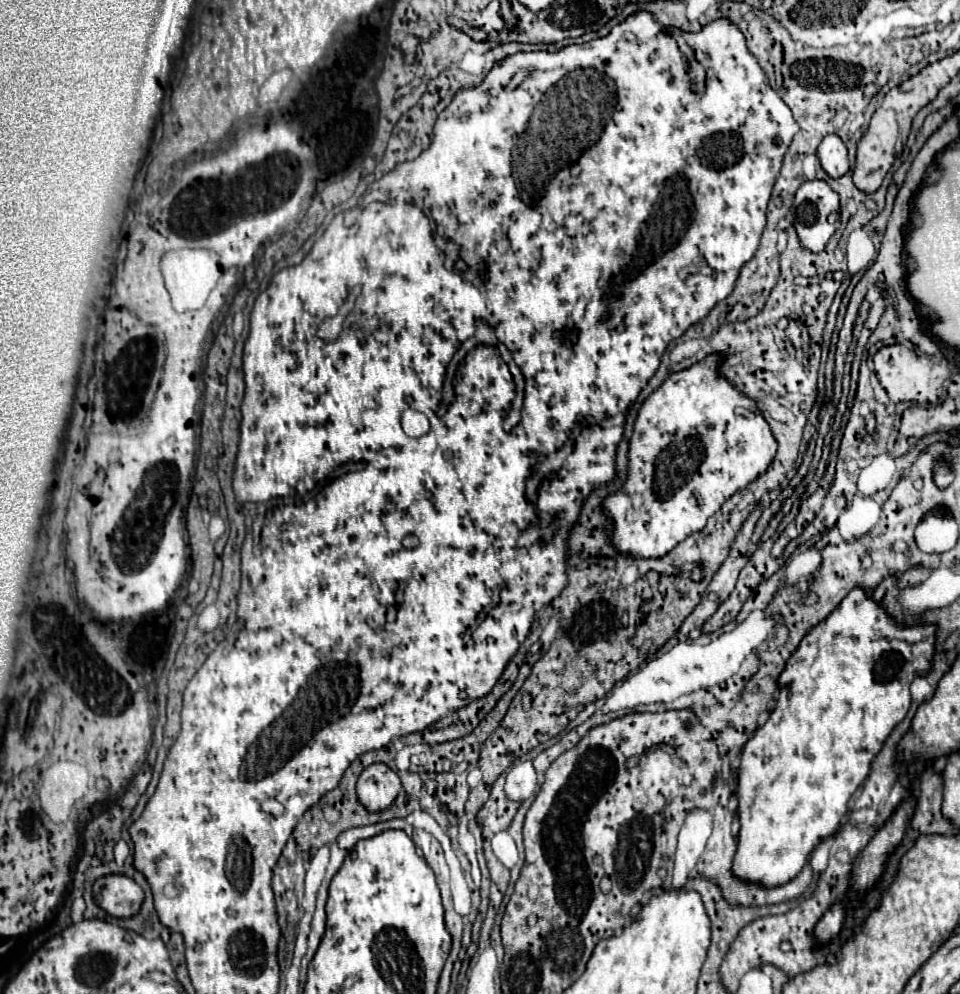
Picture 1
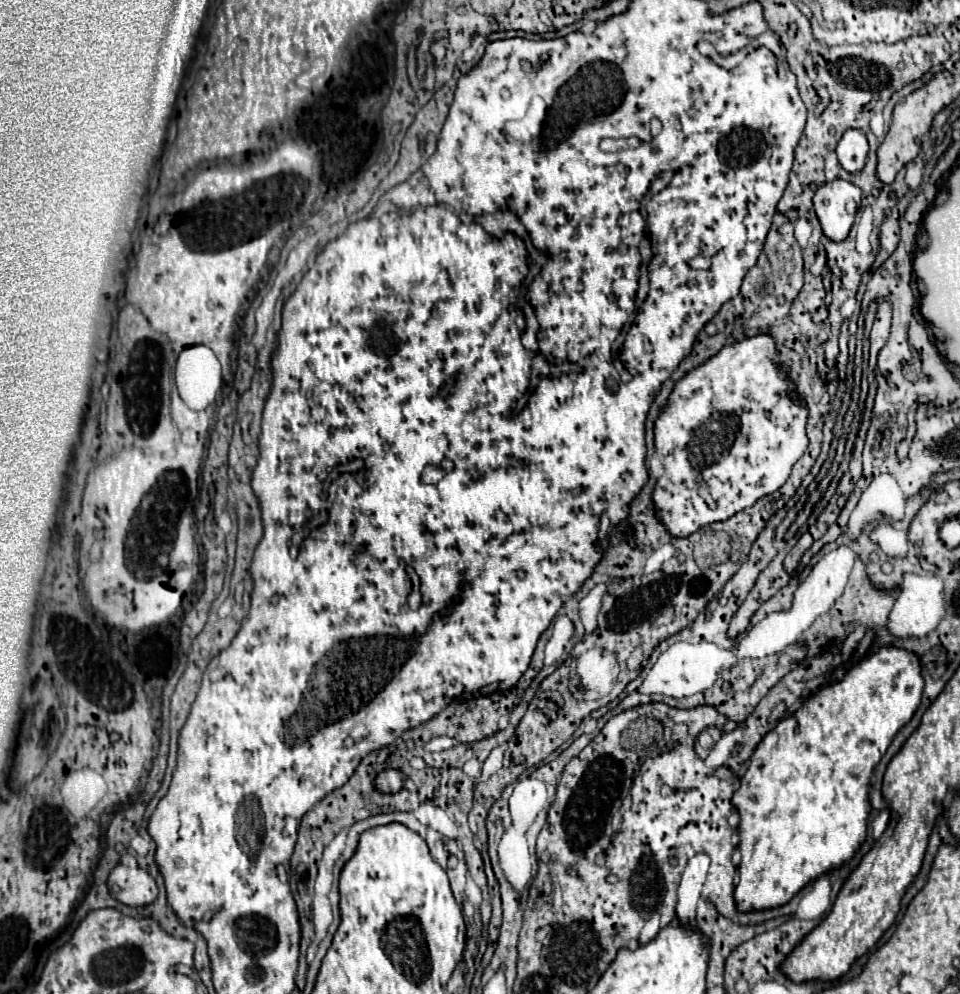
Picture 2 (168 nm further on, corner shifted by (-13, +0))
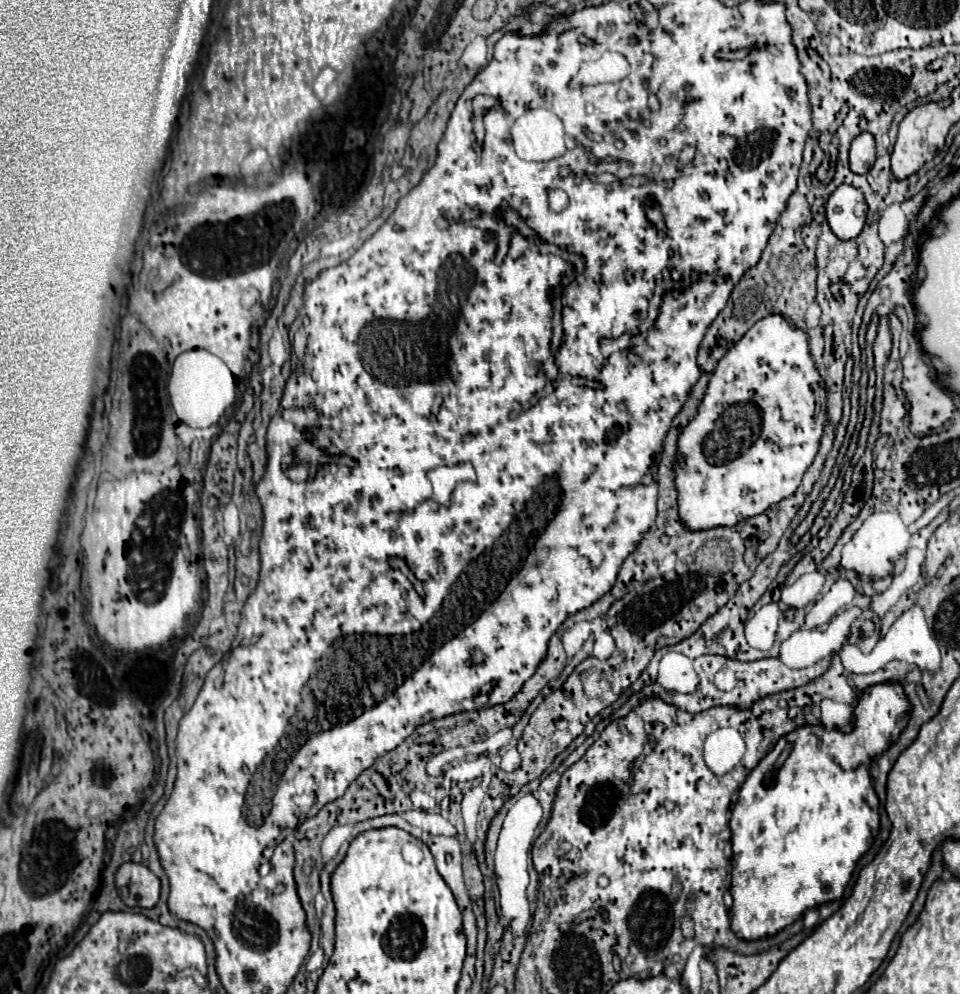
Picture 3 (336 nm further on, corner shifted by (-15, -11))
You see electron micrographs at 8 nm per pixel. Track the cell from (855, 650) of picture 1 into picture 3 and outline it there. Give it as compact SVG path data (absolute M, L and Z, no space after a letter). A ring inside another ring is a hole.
M878 683L866 687L854 707L852 731L828 731L824 725L802 725L784 735L772 751L752 769L740 787L738 801L732 807L732 931L740 939L760 939L778 933L794 923L804 911L840 899L852 879L858 859L868 851L880 829L878 797L872 787L870 763L878 759L900 737L912 715L910 699L900 683ZM792 741L794 749L778 765L784 745Z

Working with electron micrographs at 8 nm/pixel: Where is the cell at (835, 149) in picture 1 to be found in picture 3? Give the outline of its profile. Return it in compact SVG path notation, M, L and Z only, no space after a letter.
M870 133L858 135L850 145L850 171L864 175L874 165L874 159L876 159L874 137Z

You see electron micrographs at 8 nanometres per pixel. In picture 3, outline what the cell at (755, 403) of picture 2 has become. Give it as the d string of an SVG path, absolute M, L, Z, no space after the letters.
M768 315L720 359L708 391L700 401L696 419L680 431L678 443L678 513L688 531L714 527L734 527L738 521L764 513L768 507L794 495L804 471L818 453L824 427L824 393L822 379L808 351L804 331L792 331L782 315Z

